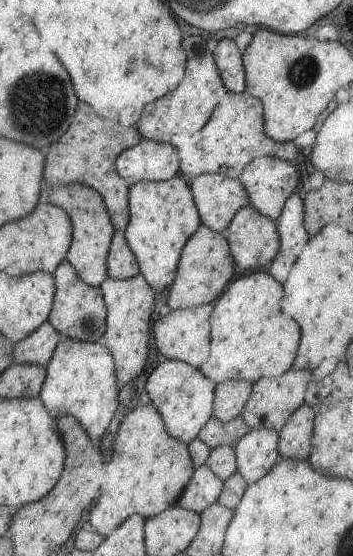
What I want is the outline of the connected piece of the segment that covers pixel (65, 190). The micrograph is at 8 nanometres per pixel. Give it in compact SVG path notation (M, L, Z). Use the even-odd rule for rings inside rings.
M66 183L49 189L49 202L67 211L73 226L71 247L66 261L74 267L84 283L90 287L99 287L107 278L107 254L110 252L112 235L116 231L101 194L92 187L80 183Z

